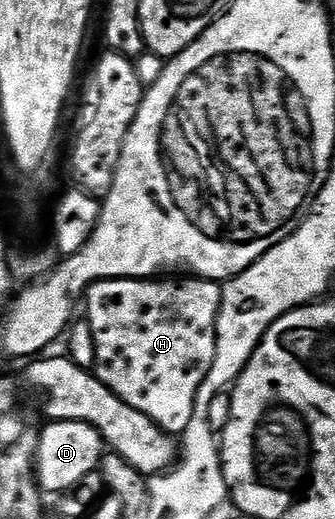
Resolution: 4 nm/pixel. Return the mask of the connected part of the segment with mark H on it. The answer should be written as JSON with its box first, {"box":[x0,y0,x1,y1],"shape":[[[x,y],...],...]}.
{"box":[83,278,222,434],"shape":[[[142,278],[139,280],[97,280],[83,297],[84,315],[95,338],[95,375],[127,406],[147,414],[170,434],[187,430],[195,410],[195,398],[217,349],[217,315],[221,305],[222,285],[200,278]]]}

